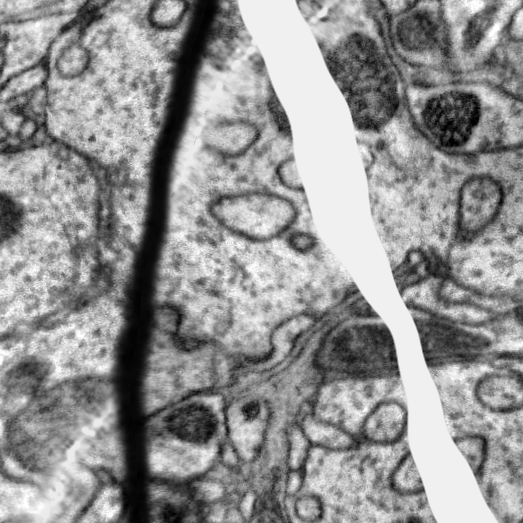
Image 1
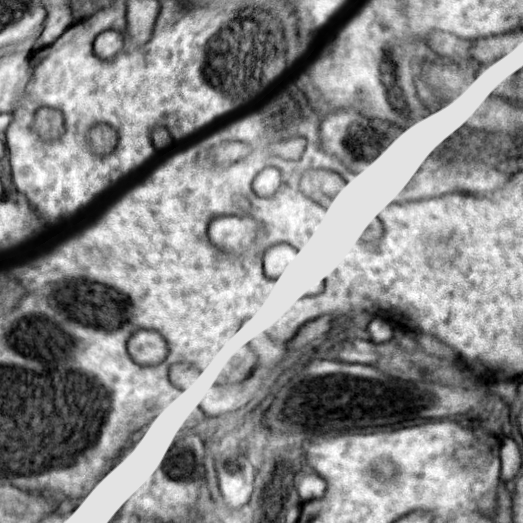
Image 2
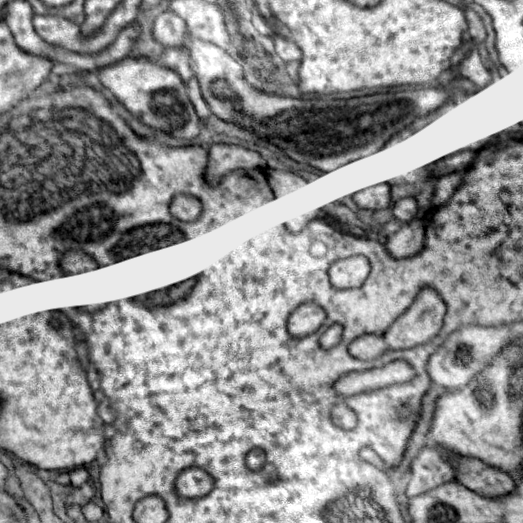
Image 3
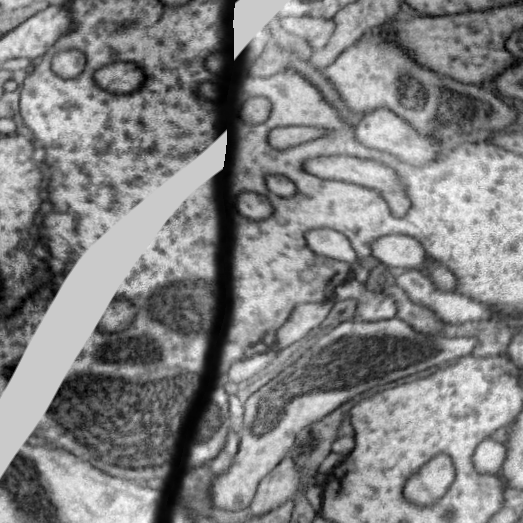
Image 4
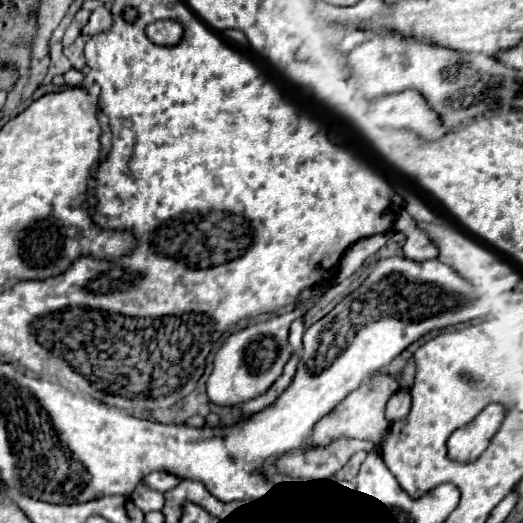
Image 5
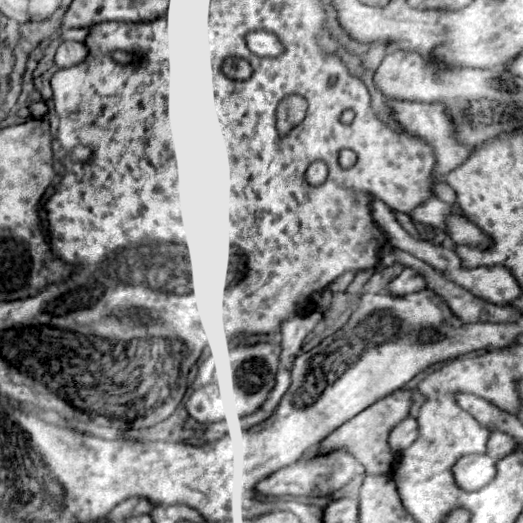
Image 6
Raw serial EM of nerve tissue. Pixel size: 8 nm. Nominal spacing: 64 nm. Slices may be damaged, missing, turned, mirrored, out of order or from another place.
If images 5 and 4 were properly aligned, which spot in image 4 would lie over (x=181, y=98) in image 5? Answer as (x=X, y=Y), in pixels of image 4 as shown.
(x=132, y=146)

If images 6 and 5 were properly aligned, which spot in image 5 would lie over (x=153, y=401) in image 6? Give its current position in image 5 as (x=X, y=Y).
(x=169, y=381)

